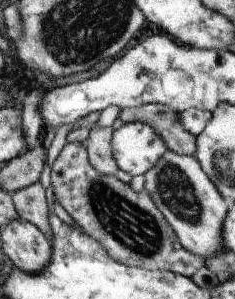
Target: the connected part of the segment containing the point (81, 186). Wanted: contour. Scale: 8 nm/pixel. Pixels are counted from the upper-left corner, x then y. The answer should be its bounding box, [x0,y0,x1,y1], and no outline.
[51,142,205,278]

